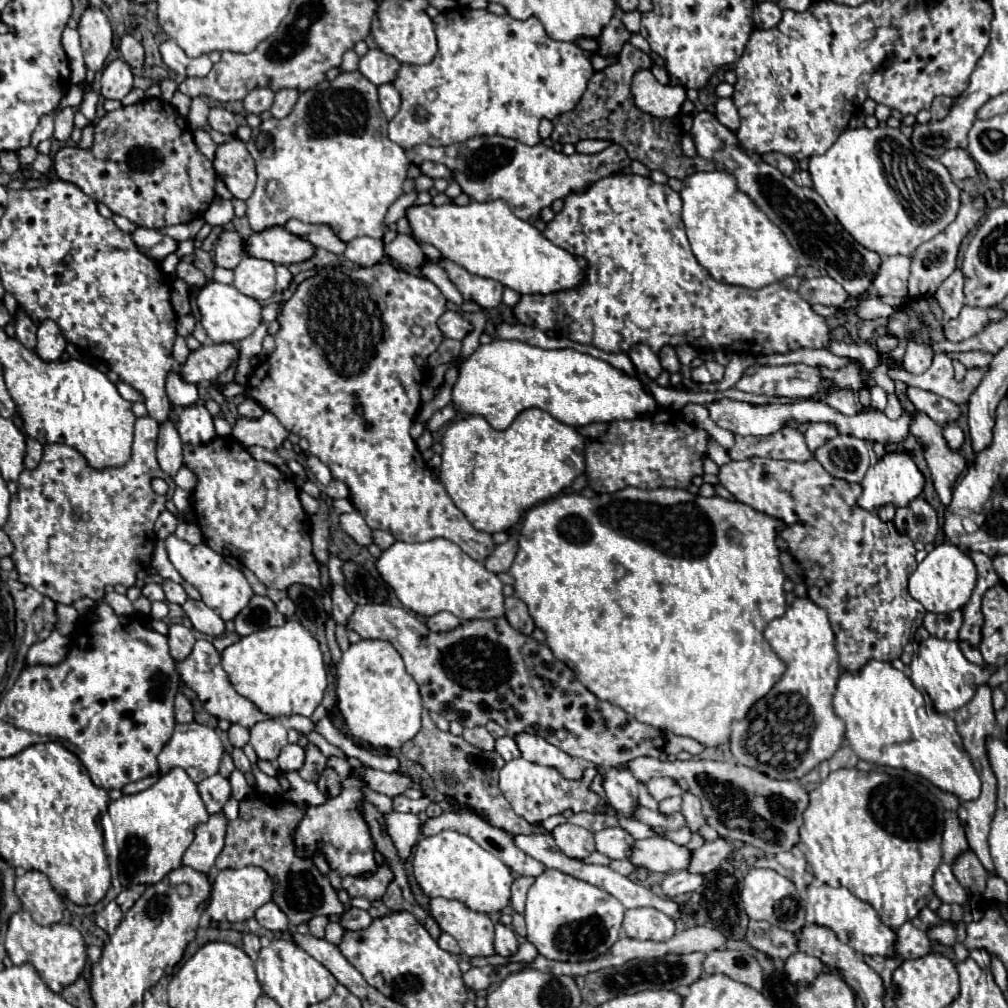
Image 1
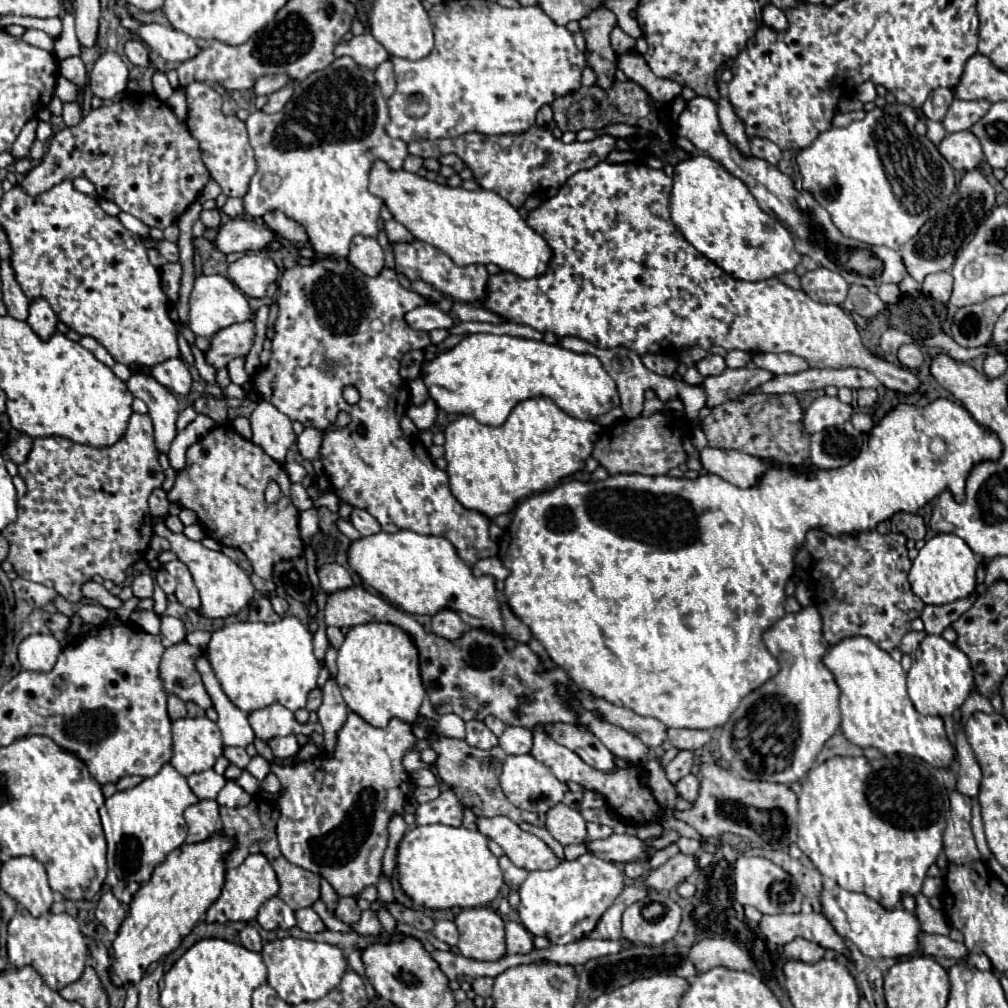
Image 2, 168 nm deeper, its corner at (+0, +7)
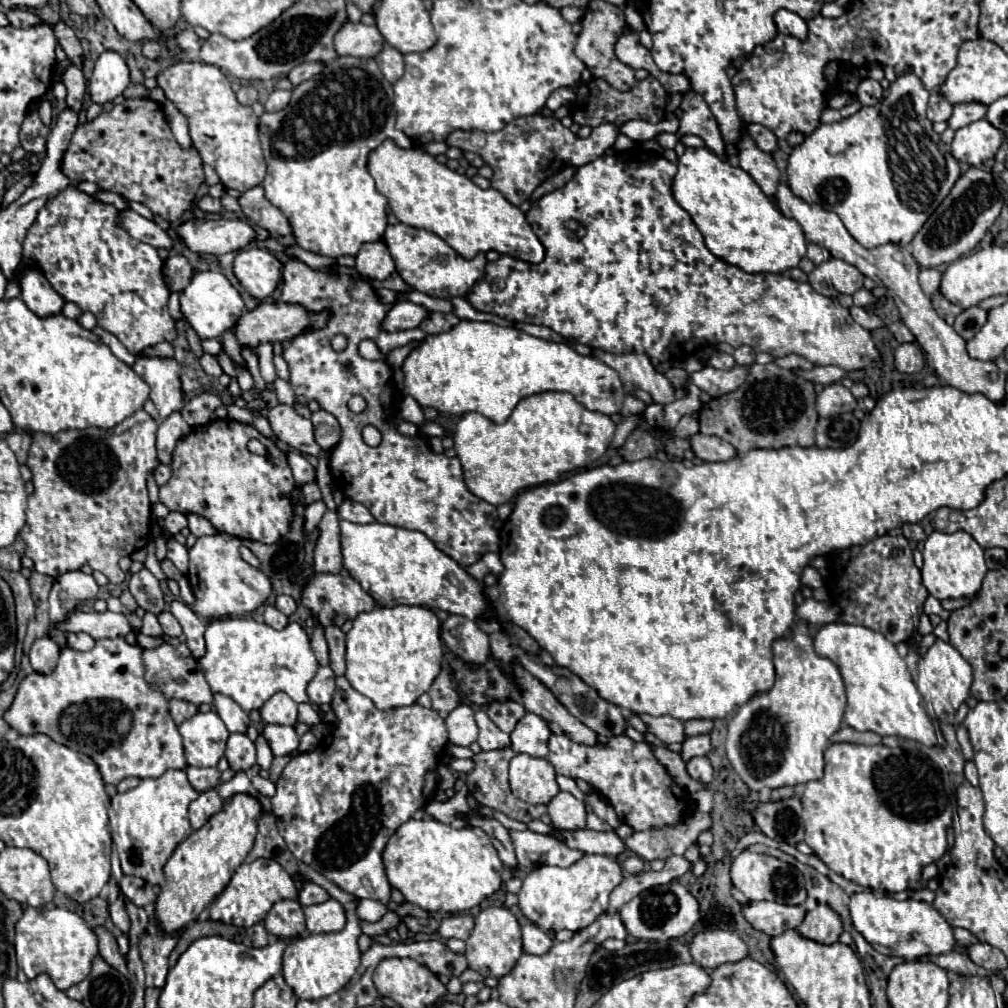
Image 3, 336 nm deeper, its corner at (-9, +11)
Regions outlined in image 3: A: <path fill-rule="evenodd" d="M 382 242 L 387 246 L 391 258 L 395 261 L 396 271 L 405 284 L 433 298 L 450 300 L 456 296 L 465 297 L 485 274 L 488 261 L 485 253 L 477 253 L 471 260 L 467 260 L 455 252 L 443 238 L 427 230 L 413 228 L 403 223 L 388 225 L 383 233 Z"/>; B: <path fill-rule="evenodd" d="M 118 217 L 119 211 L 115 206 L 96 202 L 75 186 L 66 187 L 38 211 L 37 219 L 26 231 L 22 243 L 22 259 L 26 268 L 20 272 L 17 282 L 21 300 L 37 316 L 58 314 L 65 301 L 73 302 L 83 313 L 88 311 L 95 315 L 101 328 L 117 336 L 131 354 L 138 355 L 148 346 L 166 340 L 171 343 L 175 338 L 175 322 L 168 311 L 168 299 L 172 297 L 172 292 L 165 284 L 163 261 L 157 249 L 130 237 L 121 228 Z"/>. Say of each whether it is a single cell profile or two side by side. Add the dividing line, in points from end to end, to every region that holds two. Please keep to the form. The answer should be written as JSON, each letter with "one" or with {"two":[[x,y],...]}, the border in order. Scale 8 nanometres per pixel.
{"A":"one","B":{"two":[[26,267],[33,264],[36,265],[48,283],[66,300]]}}

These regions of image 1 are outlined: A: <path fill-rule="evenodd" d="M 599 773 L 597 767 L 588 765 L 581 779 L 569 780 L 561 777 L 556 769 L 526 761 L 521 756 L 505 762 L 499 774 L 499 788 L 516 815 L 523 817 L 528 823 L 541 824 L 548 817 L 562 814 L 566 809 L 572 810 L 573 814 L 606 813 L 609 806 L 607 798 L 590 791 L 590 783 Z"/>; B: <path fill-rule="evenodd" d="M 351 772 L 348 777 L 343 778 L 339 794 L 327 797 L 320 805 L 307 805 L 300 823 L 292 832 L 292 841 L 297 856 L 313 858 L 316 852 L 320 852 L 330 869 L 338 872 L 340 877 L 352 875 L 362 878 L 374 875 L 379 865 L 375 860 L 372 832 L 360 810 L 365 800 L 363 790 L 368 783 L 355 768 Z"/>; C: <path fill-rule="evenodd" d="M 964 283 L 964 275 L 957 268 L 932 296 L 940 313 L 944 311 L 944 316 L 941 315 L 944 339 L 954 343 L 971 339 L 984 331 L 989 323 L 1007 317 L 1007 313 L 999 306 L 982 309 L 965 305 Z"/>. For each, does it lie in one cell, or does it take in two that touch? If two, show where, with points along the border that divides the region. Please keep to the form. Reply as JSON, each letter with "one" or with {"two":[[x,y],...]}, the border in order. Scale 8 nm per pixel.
{"A":"one","B":"one","C":{"two":[[964,303],[955,317],[942,322]]}}

